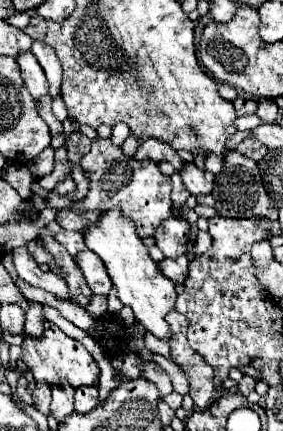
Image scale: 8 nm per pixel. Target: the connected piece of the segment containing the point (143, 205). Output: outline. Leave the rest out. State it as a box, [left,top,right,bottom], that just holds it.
[57,140,171,238]

